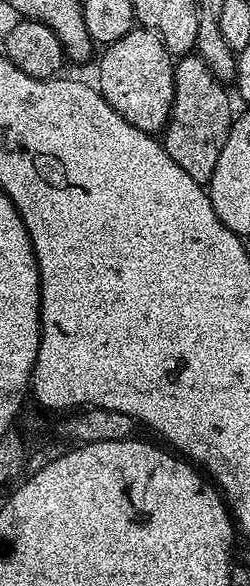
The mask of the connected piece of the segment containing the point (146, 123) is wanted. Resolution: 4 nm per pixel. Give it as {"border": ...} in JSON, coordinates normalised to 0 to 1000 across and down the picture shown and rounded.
{"border":[[[544,44],[500,65],[424,77],[396,102],[396,159],[548,222],[636,229],[668,217],[700,166],[700,109],[680,89],[624,55]]]}

